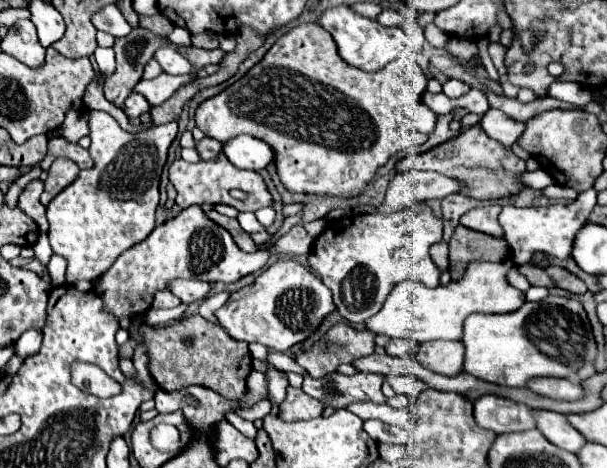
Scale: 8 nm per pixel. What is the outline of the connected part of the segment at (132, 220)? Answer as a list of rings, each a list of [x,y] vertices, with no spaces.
[[[91,111],[89,129],[89,155],[95,161],[95,165],[91,169],[83,169],[79,177],[47,205],[47,235],[51,249],[53,253],[69,261],[65,277],[67,285],[75,285],[77,281],[97,281],[125,249],[143,241],[155,229],[155,211],[159,207],[159,179],[167,161],[167,149],[178,134],[178,123],[172,121],[162,125],[151,125],[149,129],[143,129],[139,133],[129,133],[121,129],[109,113]]]

